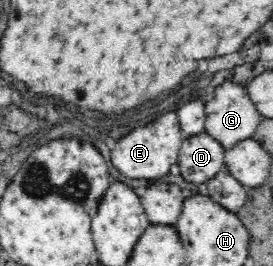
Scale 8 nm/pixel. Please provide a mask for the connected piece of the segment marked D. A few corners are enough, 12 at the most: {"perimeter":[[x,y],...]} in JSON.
{"perimeter":[[206,132],[185,138],[177,161],[184,182],[225,169],[225,150]]}

